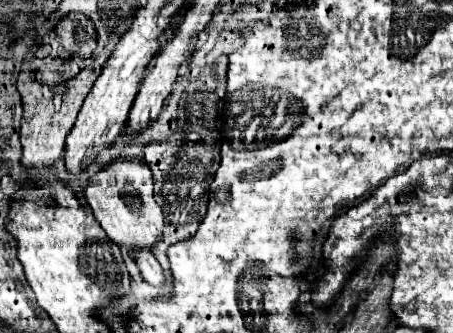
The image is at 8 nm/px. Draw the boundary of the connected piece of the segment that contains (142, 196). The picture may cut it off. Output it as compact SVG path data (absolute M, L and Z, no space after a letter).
M123 159L115 161L109 169L95 173L91 177L91 183L85 187L87 203L99 221L103 225L107 237L119 245L123 255L129 255L133 259L133 253L139 253L143 249L153 251L157 241L163 239L163 211L153 199L153 179L147 165L135 159Z

